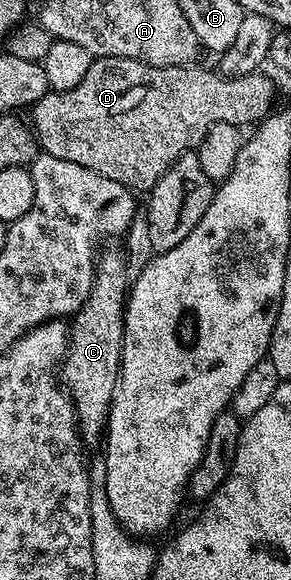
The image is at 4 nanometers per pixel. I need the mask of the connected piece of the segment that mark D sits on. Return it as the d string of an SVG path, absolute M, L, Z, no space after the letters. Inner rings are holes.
M129 57L94 59L86 76L83 76L83 80L75 88L50 91L33 104L29 122L38 147L56 159L90 168L134 192L148 192L179 155L197 148L215 123L229 123L245 128L247 124L258 123L272 109L275 84L264 71L232 78L218 71L211 72L199 67L195 64L155 66L131 60Z

